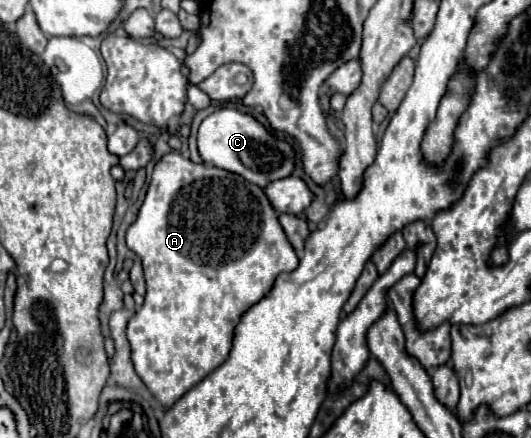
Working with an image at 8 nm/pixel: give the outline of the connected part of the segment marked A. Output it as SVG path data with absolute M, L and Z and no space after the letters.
M166 153L160 161L156 161L154 165L154 173L152 173L152 181L146 193L146 199L138 211L138 219L130 225L128 233L126 233L126 243L128 247L142 259L142 267L144 267L144 277L146 277L146 297L144 303L140 307L140 311L136 311L130 321L128 321L128 329L126 329L126 337L132 349L132 361L136 367L136 373L140 375L140 379L146 383L146 387L150 389L152 397L160 403L162 411L170 409L190 387L194 387L198 381L202 381L206 375L210 375L218 365L222 365L230 353L232 347L232 339L234 339L234 329L240 323L240 317L252 307L256 305L262 297L266 297L276 281L276 277L280 273L286 271L294 271L298 267L298 257L292 249L292 245L288 243L288 239L284 237L284 231L280 229L278 223L278 215L272 209L272 205L268 205L268 199L264 197L264 191L258 185L252 185L250 181L244 181L244 177L228 173L224 169L218 169L214 165L204 165L204 163L192 163L190 159L184 159L180 153Z

